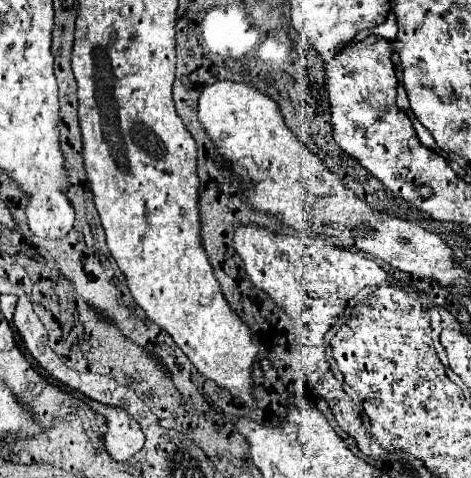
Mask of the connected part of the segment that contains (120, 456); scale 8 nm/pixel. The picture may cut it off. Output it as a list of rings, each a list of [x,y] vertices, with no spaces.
[[[87,399],[87,403],[107,419],[109,429],[105,433],[105,447],[115,461],[127,461],[143,449],[145,435],[123,407],[109,407],[93,399]]]

